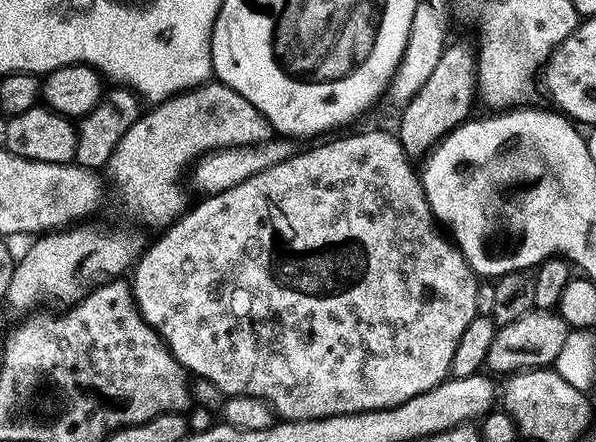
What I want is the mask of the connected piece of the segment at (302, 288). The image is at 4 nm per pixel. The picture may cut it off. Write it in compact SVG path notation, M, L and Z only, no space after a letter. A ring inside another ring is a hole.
M391 130L390 132L360 131L357 135L348 135L345 139L336 139L333 143L324 143L321 147L314 147L310 151L304 153L302 151L292 155L286 161L282 161L278 165L270 165L270 169L266 169L222 193L201 198L199 200L201 203L197 207L196 204L189 206L188 210L175 223L171 224L163 233L157 234L160 236L149 247L147 245L143 248L142 254L134 264L130 286L142 317L160 334L164 344L170 349L170 353L182 364L185 371L206 381L214 381L214 385L218 385L218 389L224 392L225 396L249 395L255 399L263 399L273 412L284 421L325 419L335 415L386 409L394 405L402 405L406 401L410 401L410 397L418 397L418 393L426 393L426 389L434 389L439 383L443 383L445 379L449 378L454 361L454 349L458 349L458 341L462 341L462 333L466 333L466 325L470 325L470 321L474 321L474 317L478 314L479 307L476 306L480 303L480 287L476 284L479 283L478 276L470 269L466 257L460 252L460 248L438 226L436 216L433 215L430 205L426 201L426 193L420 183L417 168L414 169L411 166L415 167L410 162L407 153L403 151L400 140Z

